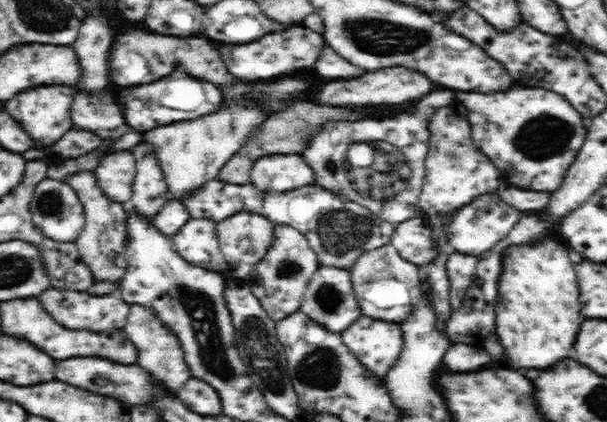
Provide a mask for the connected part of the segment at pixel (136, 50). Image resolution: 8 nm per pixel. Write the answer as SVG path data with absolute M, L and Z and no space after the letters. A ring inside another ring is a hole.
M129 27L123 35L115 36L109 52L109 76L112 85L123 87L147 85L169 76L175 69L183 69L189 75L209 81L213 85L233 85L237 79L225 69L219 53L205 39L177 39L167 35L153 35L145 29Z

